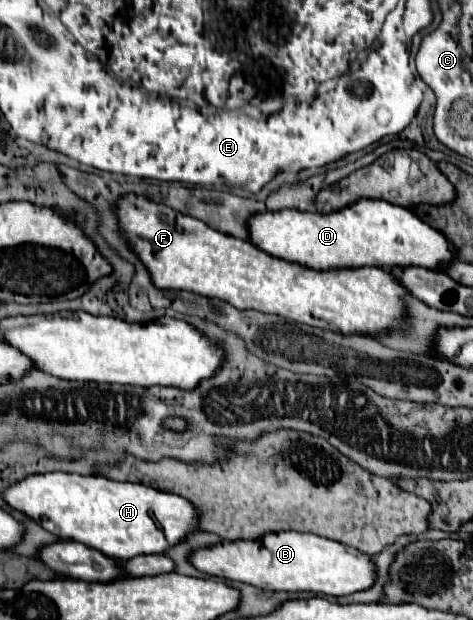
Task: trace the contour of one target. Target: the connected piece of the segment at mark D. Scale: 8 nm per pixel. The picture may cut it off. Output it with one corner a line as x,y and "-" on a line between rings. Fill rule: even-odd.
360,198
348,208
330,214
300,210
258,212
248,220
248,234
250,242
266,254
318,270
360,266
438,268
440,264
454,260
454,248
450,242
424,224
412,210
372,198

